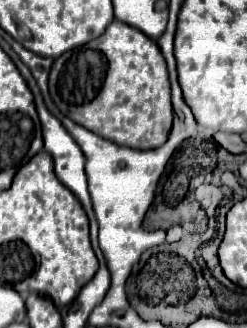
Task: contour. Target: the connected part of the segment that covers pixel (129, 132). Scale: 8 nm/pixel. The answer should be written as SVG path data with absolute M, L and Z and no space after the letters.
M110 22L106 32L54 60L48 80L58 110L90 132L128 148L158 148L172 128L170 82L158 44L124 22Z

